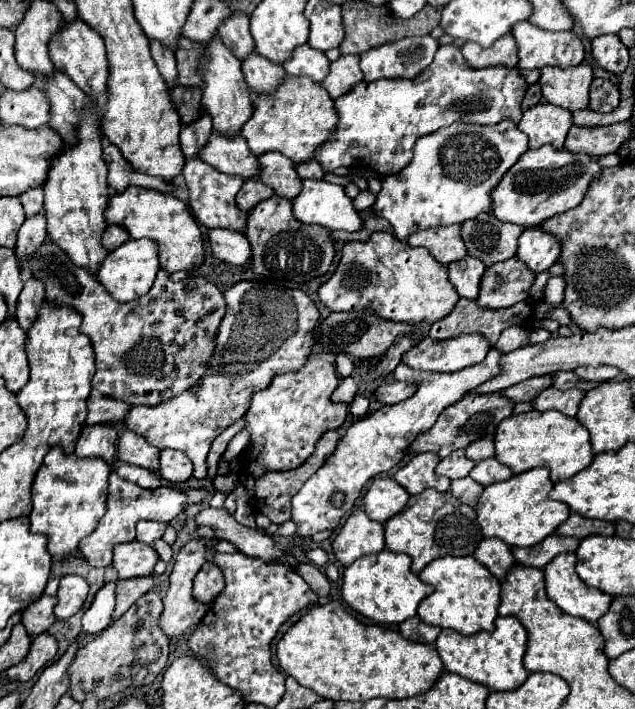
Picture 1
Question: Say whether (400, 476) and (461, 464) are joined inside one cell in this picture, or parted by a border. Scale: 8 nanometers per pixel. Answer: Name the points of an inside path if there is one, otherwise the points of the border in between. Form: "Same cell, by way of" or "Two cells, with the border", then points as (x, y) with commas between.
Two cells, with the border (441, 458), (441, 461), (439, 461), (439, 464), (435, 469), (435, 473), (440, 476), (448, 477), (451, 480)

